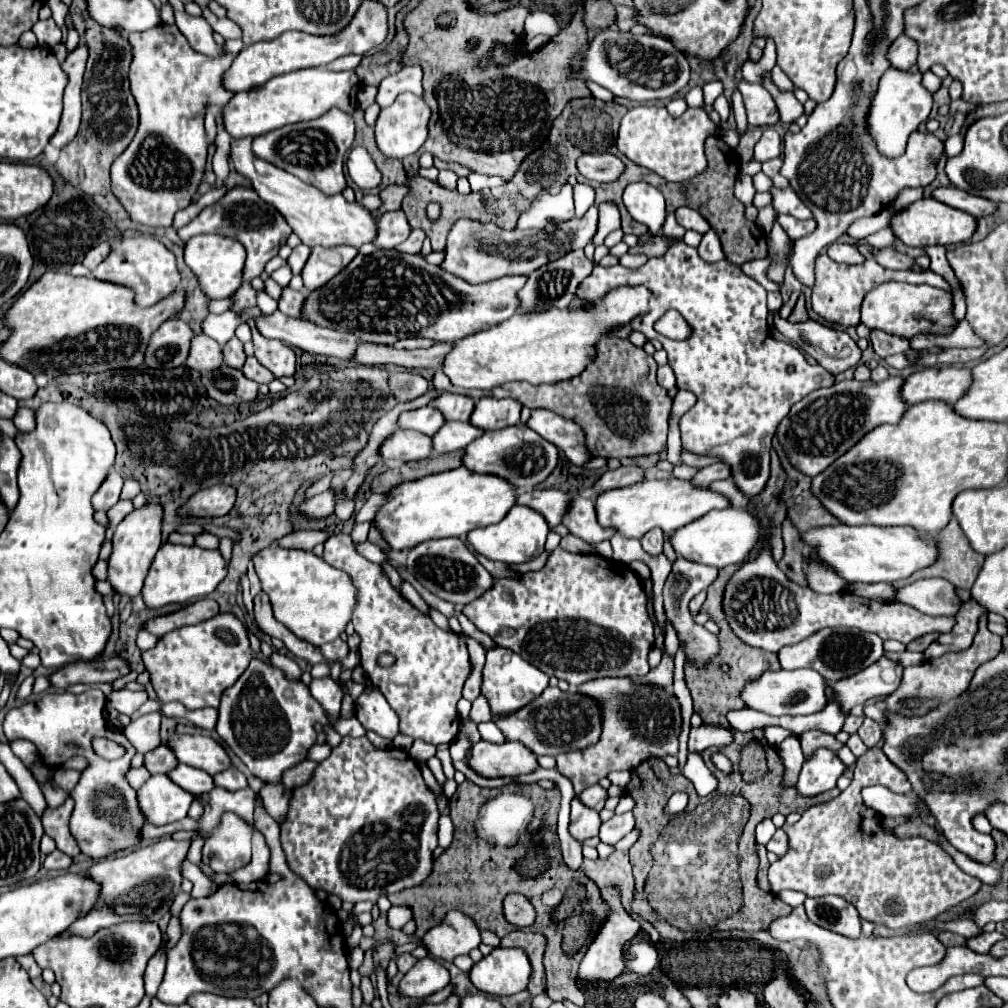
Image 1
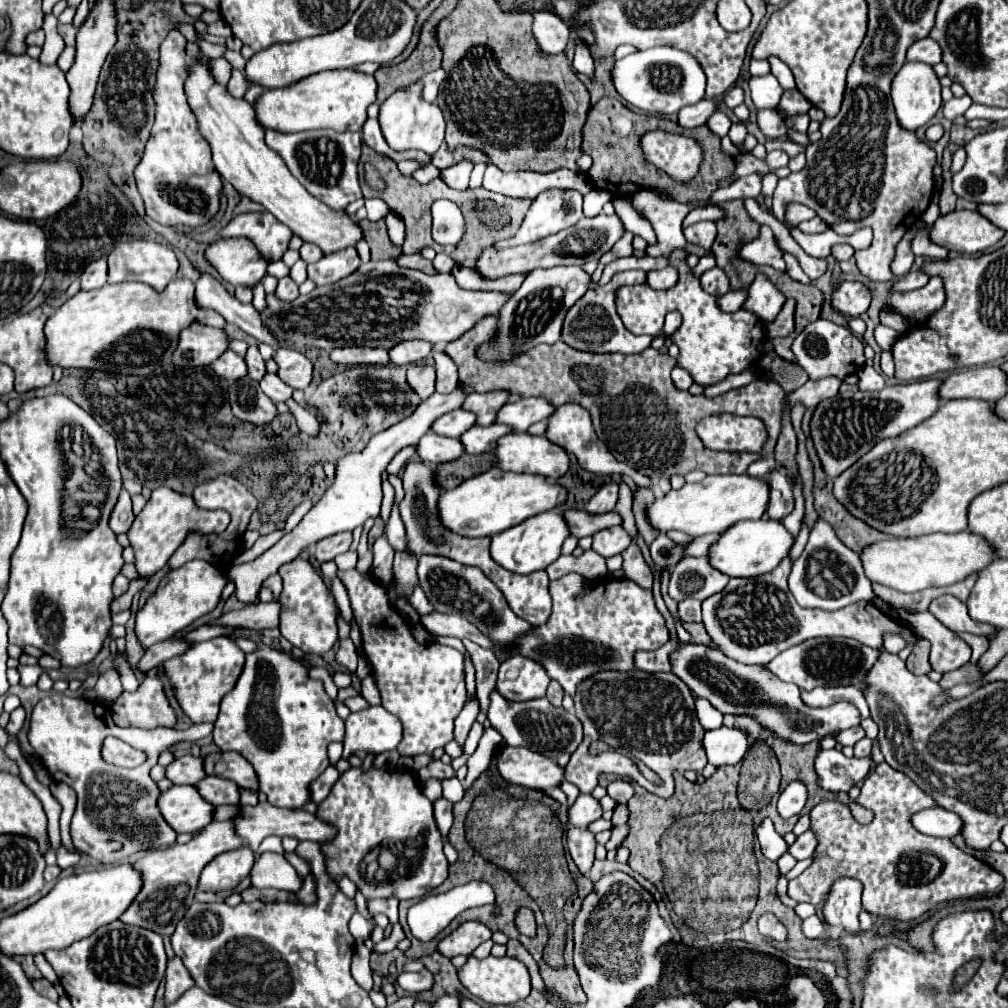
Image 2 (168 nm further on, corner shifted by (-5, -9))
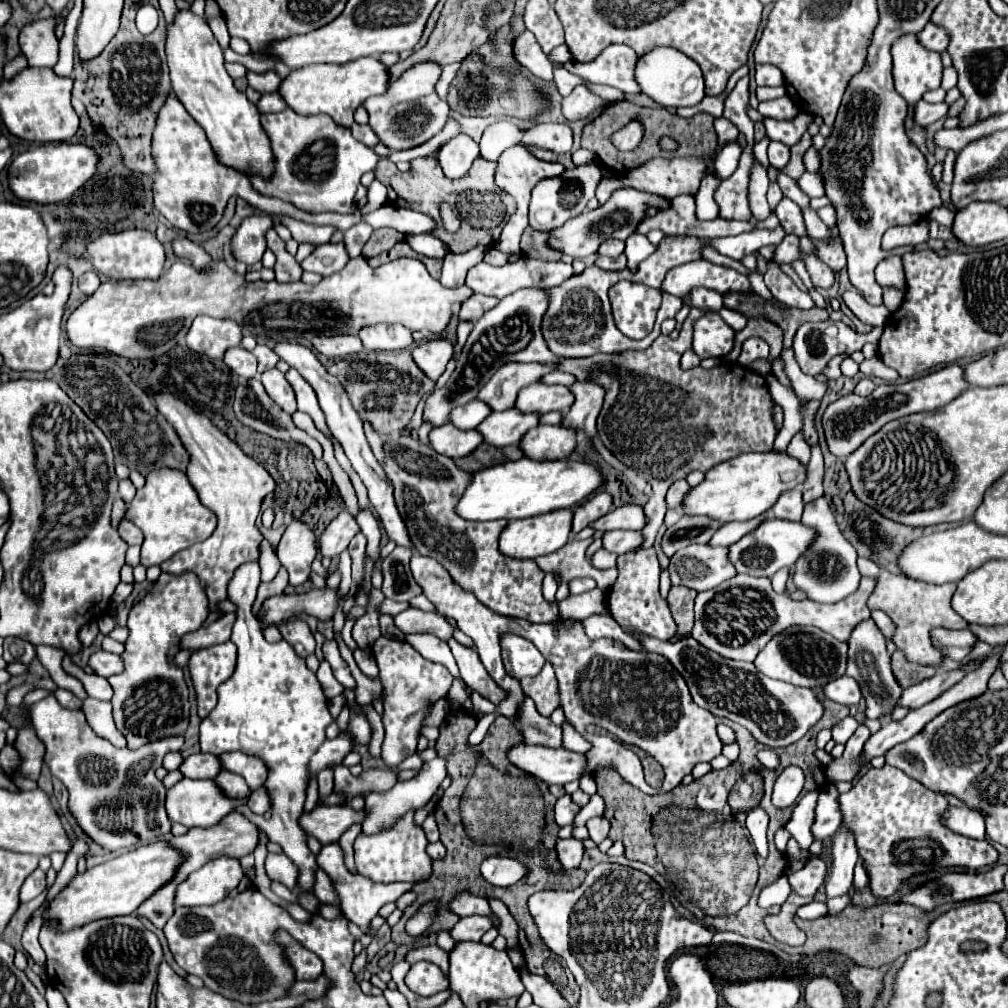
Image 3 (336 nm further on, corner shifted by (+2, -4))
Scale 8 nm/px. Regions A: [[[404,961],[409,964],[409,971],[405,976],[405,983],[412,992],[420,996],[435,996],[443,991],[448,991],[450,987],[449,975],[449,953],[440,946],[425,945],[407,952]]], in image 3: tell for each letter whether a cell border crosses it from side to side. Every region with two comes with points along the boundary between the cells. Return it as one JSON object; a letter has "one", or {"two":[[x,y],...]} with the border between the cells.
{"A":{"two":[[409,965],[415,961],[429,960],[437,964],[446,973]]}}

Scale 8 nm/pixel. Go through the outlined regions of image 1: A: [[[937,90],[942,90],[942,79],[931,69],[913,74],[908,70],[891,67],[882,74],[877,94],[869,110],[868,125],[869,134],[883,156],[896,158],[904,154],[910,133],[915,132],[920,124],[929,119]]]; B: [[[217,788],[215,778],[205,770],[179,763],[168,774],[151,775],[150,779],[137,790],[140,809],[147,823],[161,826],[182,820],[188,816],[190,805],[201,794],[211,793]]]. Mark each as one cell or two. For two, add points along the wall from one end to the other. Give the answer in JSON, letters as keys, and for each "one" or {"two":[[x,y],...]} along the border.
{"A":{"two":[[922,73],[921,83],[934,96]]},"B":{"two":[[166,775],[181,787],[195,798]]}}

